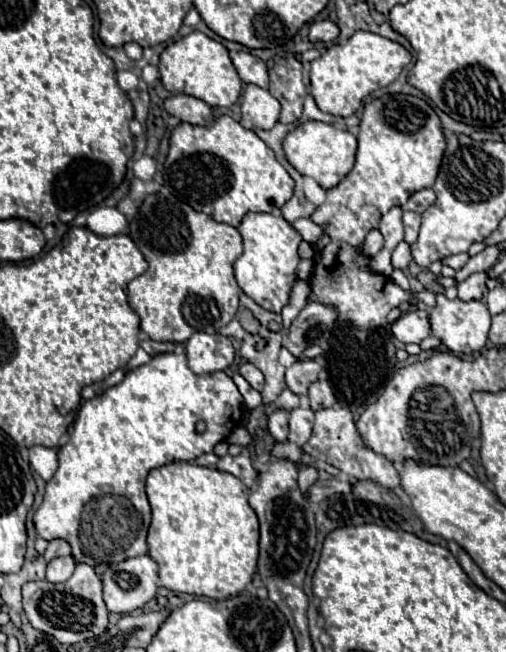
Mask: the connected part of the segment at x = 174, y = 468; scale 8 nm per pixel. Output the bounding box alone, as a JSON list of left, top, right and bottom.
[147,462,259,599]

